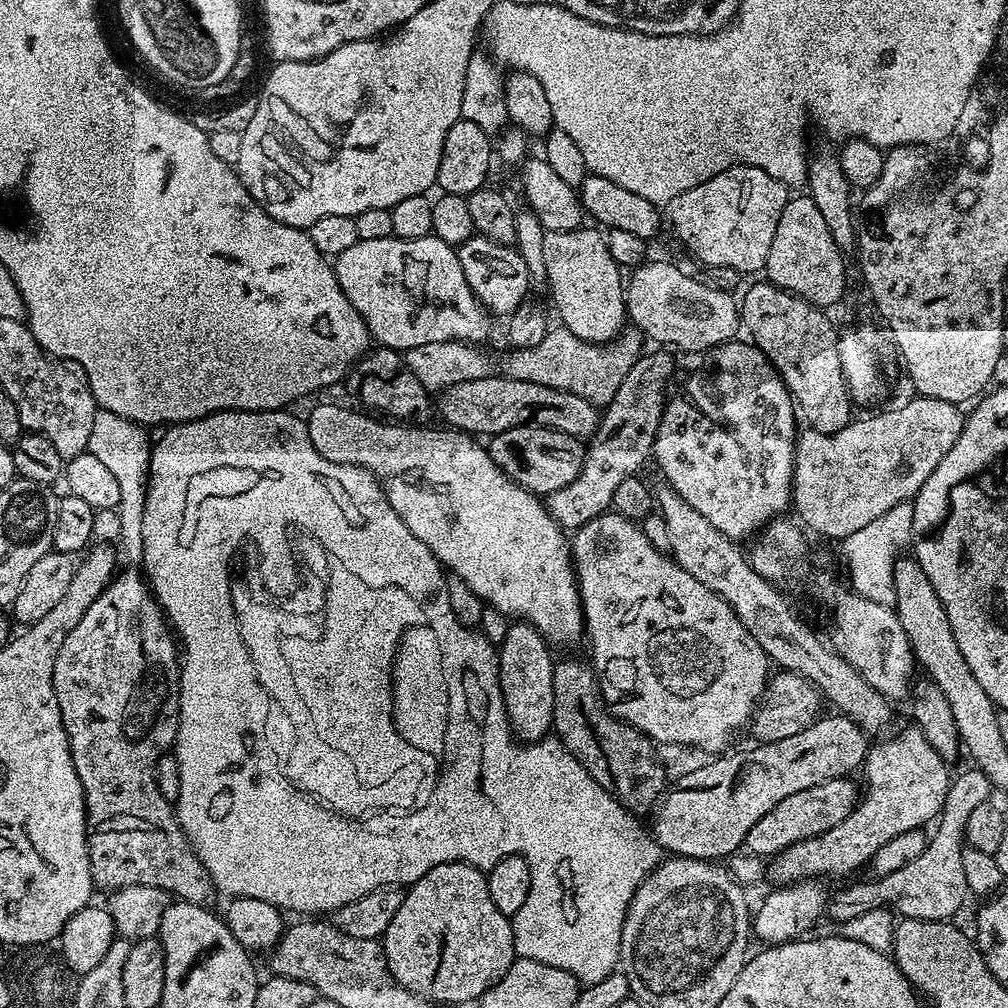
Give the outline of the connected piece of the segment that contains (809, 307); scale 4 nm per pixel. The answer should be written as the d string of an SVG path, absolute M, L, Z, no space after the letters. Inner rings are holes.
M767 282L752 284L743 289L744 297L739 297L740 323L743 331L749 332L751 343L776 367L784 385L788 387L793 401L798 405L799 415L807 427L818 430L822 434L834 434L842 430L854 419L854 401L848 393L846 378L842 374L842 354L840 353L840 338L838 328L832 325L829 313L822 308L816 308L810 302L782 290Z

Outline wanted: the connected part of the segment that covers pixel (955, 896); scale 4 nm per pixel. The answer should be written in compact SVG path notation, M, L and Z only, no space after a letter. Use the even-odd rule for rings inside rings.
M969 768L964 774L953 777L949 783L943 808L936 820L936 832L932 832L926 848L913 861L886 876L872 882L856 882L829 897L826 905L828 918L841 924L869 913L872 909L889 908L905 919L938 921L952 917L970 896L966 874L962 865L962 847L965 845L965 826L975 807L987 803L993 793L992 784L983 771Z

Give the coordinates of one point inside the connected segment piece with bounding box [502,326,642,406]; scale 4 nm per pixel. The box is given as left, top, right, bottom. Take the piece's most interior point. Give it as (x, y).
(593, 371)

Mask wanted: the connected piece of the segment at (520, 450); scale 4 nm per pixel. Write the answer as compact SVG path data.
M527 424L526 426L514 426L505 432L499 432L497 436L491 437L487 441L486 447L490 458L506 475L518 486L522 486L526 491L532 492L541 498L547 498L554 490L562 490L578 478L582 470L584 461L585 445L581 437L562 434L562 430L550 430L549 428L540 428L537 424Z

